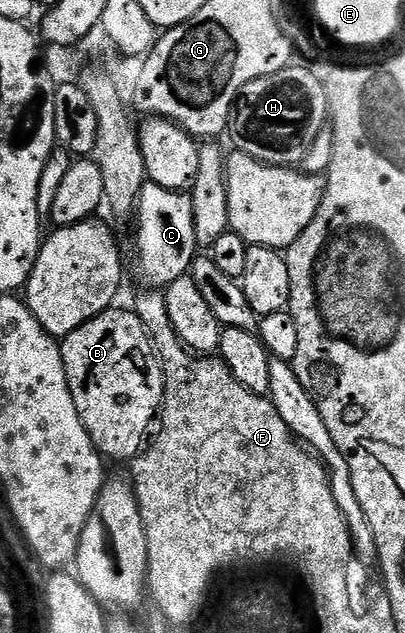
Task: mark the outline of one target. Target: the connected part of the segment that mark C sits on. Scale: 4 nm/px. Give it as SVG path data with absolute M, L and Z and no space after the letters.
M147 183L139 195L135 206L135 222L137 221L137 249L141 254L137 257L137 265L141 268L141 277L149 287L164 287L175 279L186 276L190 272L193 260L198 256L199 248L195 237L192 199L188 192L179 189L168 189Z

